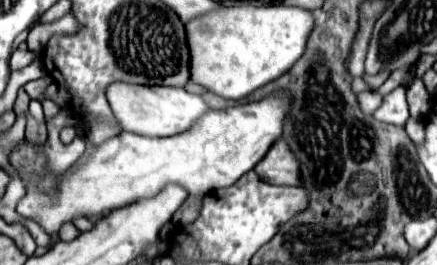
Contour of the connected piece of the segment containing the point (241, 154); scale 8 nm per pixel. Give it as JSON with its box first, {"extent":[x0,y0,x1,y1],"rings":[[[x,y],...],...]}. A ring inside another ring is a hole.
{"extent":[16,94,284,234],"rings":[[[274,94],[260,102],[248,102],[226,110],[210,110],[208,114],[204,114],[204,118],[200,118],[200,122],[196,122],[196,126],[192,126],[192,130],[170,138],[144,138],[132,132],[120,132],[118,136],[112,136],[96,146],[86,160],[76,162],[72,170],[58,184],[54,184],[52,194],[44,190],[30,190],[18,202],[16,212],[38,222],[46,234],[58,234],[64,222],[74,222],[82,216],[106,216],[112,210],[130,206],[132,202],[138,202],[142,198],[156,196],[168,184],[182,186],[188,196],[208,194],[212,190],[232,186],[242,174],[252,170],[260,162],[260,158],[264,158],[272,142],[280,136],[280,122],[284,122],[284,94]]]}

